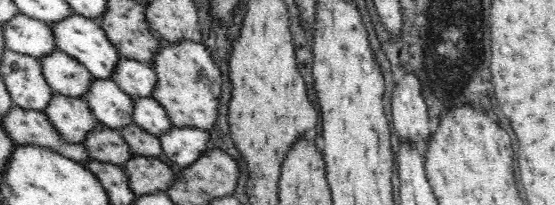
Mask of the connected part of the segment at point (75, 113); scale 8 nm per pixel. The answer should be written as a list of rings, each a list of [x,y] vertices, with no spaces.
[[[54,92],[44,109],[54,130],[68,143],[82,144],[86,135],[100,122],[83,98],[66,97]]]

